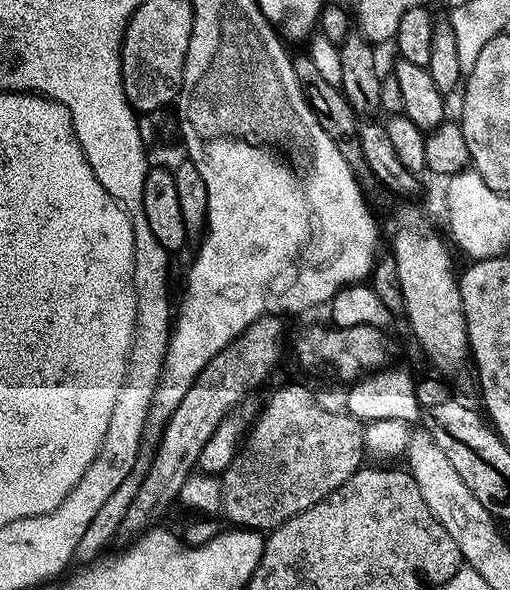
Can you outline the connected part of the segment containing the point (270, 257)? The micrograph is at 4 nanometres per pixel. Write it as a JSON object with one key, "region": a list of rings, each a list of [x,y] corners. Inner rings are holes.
{"region":[[[192,147],[186,152],[186,159],[197,166],[209,193],[207,228],[202,235],[204,244],[188,271],[188,299],[181,301],[180,312],[174,315],[174,326],[168,337],[168,351],[164,355],[164,369],[160,373],[144,422],[134,469],[130,469],[126,481],[122,481],[122,485],[110,493],[109,500],[102,505],[102,509],[98,509],[94,521],[86,525],[86,533],[82,533],[82,541],[78,541],[76,546],[76,555],[84,565],[92,563],[101,554],[99,551],[112,538],[120,535],[123,518],[139,487],[143,485],[164,427],[178,409],[192,382],[202,373],[203,367],[225,346],[234,342],[236,336],[243,333],[256,318],[276,313],[276,305],[280,303],[274,295],[284,293],[292,283],[292,261],[300,247],[300,183],[296,177],[286,173],[286,169],[274,163],[266,153],[250,147]]]}

